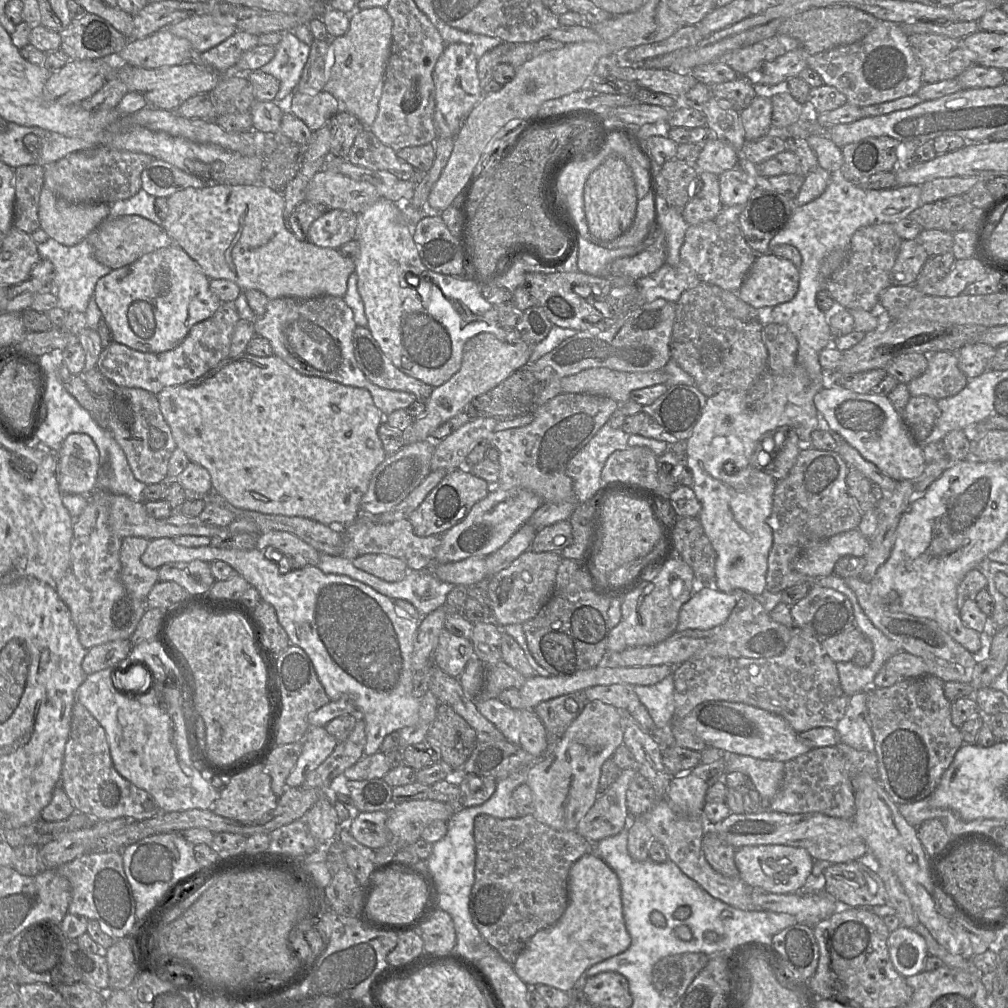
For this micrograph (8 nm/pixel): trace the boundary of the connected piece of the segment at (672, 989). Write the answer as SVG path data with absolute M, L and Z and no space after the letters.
M702 952L664 957L652 968L652 983L663 997L676 1003L709 960L710 956Z

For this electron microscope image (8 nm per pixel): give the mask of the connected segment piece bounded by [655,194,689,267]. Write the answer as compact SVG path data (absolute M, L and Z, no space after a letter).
M655 194L655 200L656 224L665 234L667 241L666 264L678 267L681 263L680 249L689 225L682 215L682 210L671 207L657 194Z

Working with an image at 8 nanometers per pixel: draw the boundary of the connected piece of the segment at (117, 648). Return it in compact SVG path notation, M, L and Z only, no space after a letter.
M119 639L88 649L82 661L85 675L112 668L128 657L132 644L130 639Z

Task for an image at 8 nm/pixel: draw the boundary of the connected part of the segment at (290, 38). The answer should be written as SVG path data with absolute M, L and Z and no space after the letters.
M286 32L274 47L276 49L274 57L260 69L280 82L274 101L285 104L296 90L309 57L310 46L301 42L293 32Z

